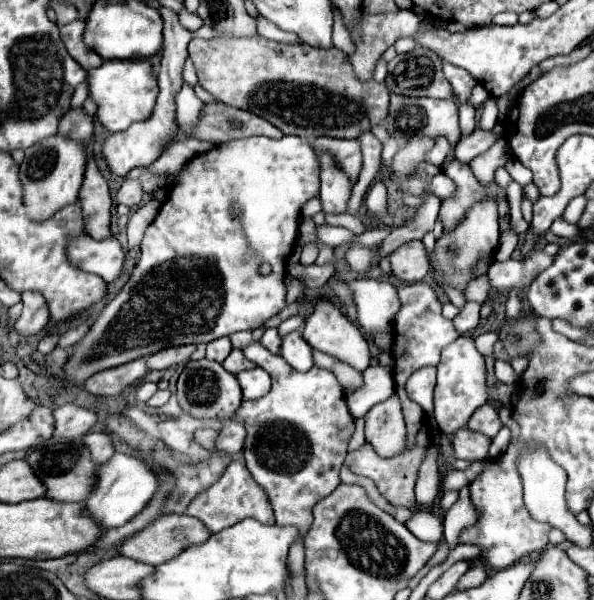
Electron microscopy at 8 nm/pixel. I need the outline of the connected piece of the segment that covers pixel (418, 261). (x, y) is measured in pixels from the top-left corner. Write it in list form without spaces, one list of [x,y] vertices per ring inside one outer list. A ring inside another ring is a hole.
[[[408,241],[388,255],[392,263],[392,275],[402,283],[418,283],[430,271],[428,253],[422,241]]]

